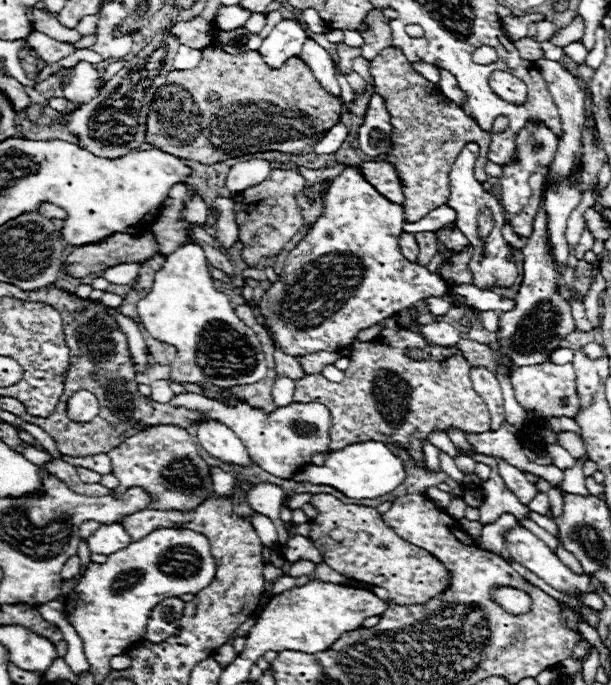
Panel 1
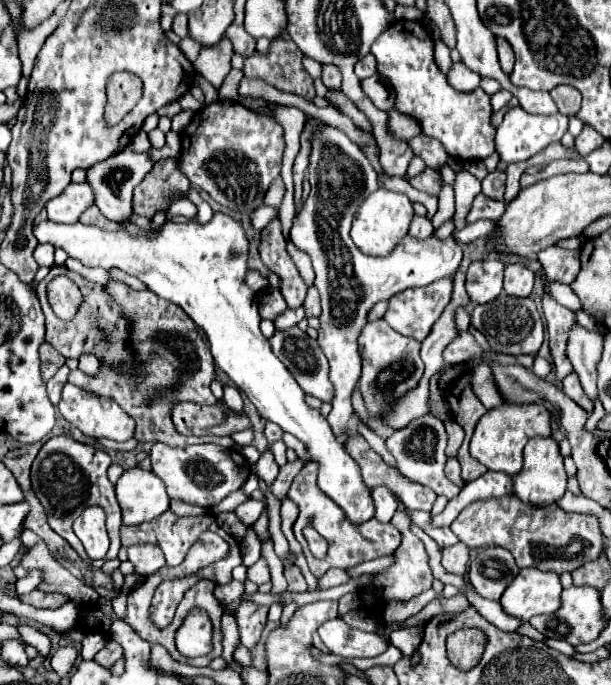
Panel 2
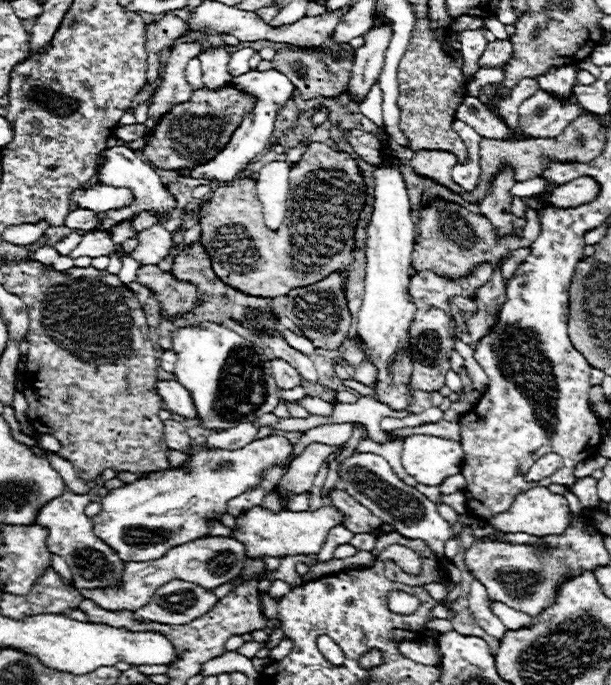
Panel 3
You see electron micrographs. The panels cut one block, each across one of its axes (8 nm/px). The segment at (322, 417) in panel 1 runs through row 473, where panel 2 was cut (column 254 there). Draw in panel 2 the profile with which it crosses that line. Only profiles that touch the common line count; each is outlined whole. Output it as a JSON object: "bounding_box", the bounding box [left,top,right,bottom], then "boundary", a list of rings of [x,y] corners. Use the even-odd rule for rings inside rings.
{"bounding_box":[244,270,268,294],"boundary":[[[248,270],[248,272],[246,272],[244,282],[246,282],[246,286],[248,286],[248,288],[252,288],[256,294],[258,294],[260,290],[268,288],[268,278],[266,278],[266,276],[262,276],[258,270]]]}

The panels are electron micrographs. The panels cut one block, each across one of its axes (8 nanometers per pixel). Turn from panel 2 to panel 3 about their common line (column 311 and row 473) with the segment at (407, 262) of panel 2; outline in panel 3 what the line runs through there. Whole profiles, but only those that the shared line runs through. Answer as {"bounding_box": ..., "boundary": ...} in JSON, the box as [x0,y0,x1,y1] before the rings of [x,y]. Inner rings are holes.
{"bounding_box":[92,436,292,562],"boundary":[[[266,436],[238,450],[206,450],[200,448],[188,456],[192,472],[158,470],[146,480],[136,480],[124,488],[110,490],[102,498],[102,512],[92,518],[94,534],[112,546],[124,562],[146,562],[160,558],[178,544],[192,542],[208,534],[206,518],[218,520],[214,514],[226,510],[226,502],[240,496],[260,480],[260,472],[280,464],[292,452],[292,444],[284,436]]]}

